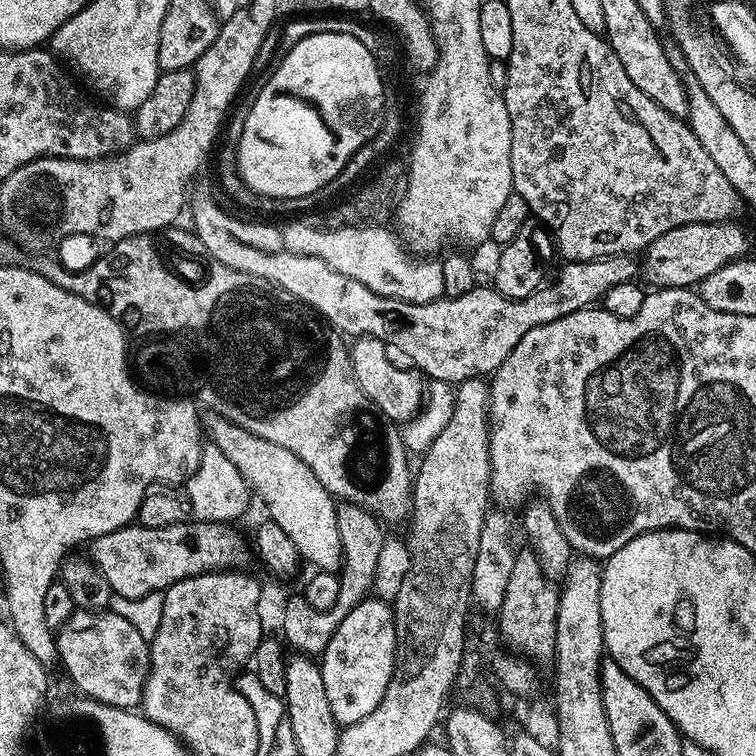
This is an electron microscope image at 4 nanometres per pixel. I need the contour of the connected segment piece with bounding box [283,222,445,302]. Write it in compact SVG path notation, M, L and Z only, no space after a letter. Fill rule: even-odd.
M297 222L284 232L283 247L294 255L318 258L329 264L335 272L354 282L374 284L376 295L389 300L427 302L437 299L444 291L443 274L435 264L412 265L401 256L392 242L392 236L384 228L369 226L364 232L340 232L337 236L324 236L310 231L310 226Z

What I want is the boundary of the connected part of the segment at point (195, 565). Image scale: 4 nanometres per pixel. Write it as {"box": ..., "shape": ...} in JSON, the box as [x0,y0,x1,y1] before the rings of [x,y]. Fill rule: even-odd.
{"box":[91,520,244,599],"shape":[[[185,520],[174,525],[160,528],[144,527],[131,524],[110,534],[98,536],[93,540],[91,552],[93,561],[97,564],[112,591],[117,596],[128,599],[138,599],[152,592],[165,591],[176,581],[188,577],[200,576],[203,573],[225,571],[235,567],[236,558],[244,554],[244,544],[239,534],[230,524],[206,523],[204,521]]]}

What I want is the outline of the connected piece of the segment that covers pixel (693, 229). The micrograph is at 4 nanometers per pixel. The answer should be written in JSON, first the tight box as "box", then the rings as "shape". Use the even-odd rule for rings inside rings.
{"box":[643,222,745,288],"shape":[[[701,222],[699,224],[683,224],[674,230],[666,230],[654,242],[643,249],[644,272],[648,275],[648,280],[656,288],[692,288],[699,285],[701,280],[710,275],[713,270],[721,264],[736,260],[745,255],[744,234],[735,228],[732,222]]]}

